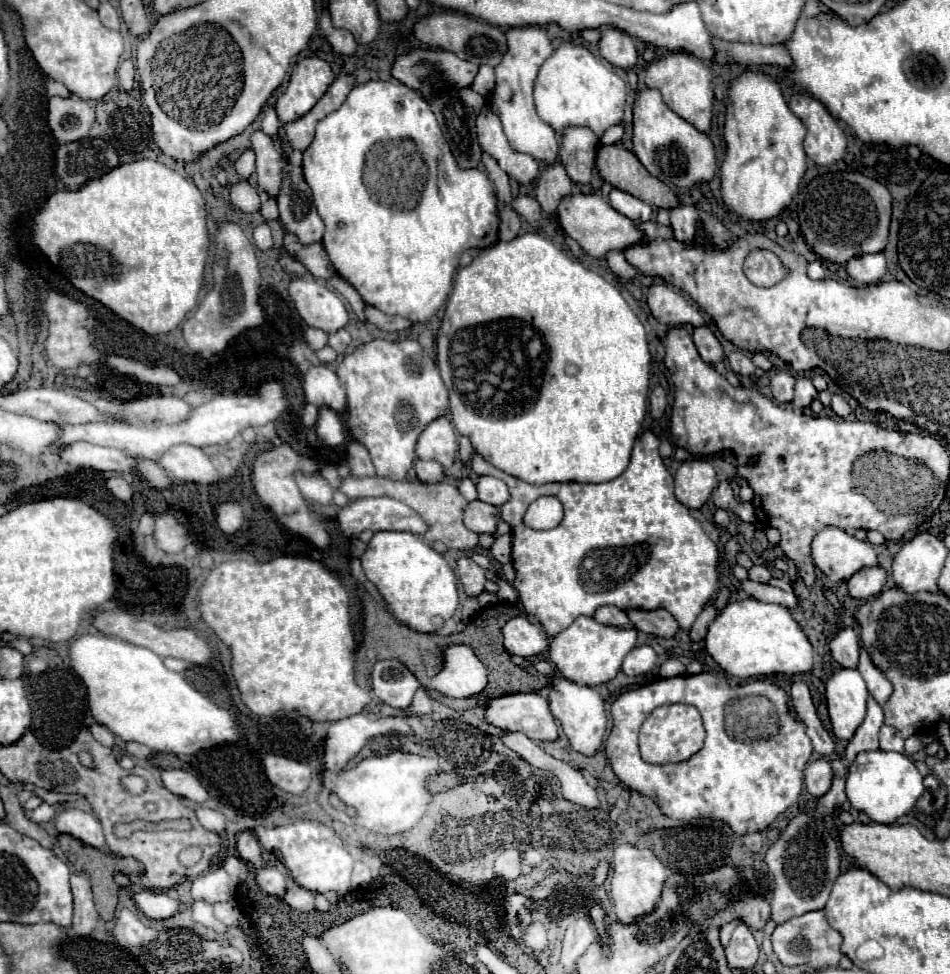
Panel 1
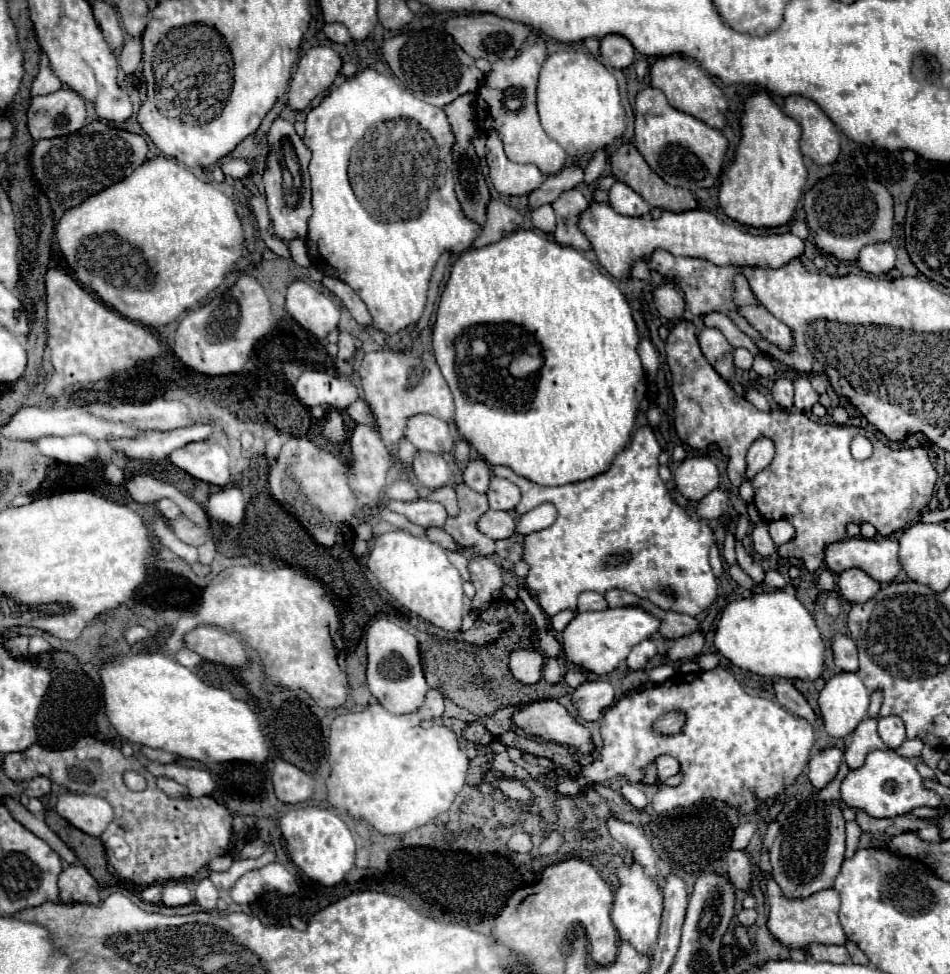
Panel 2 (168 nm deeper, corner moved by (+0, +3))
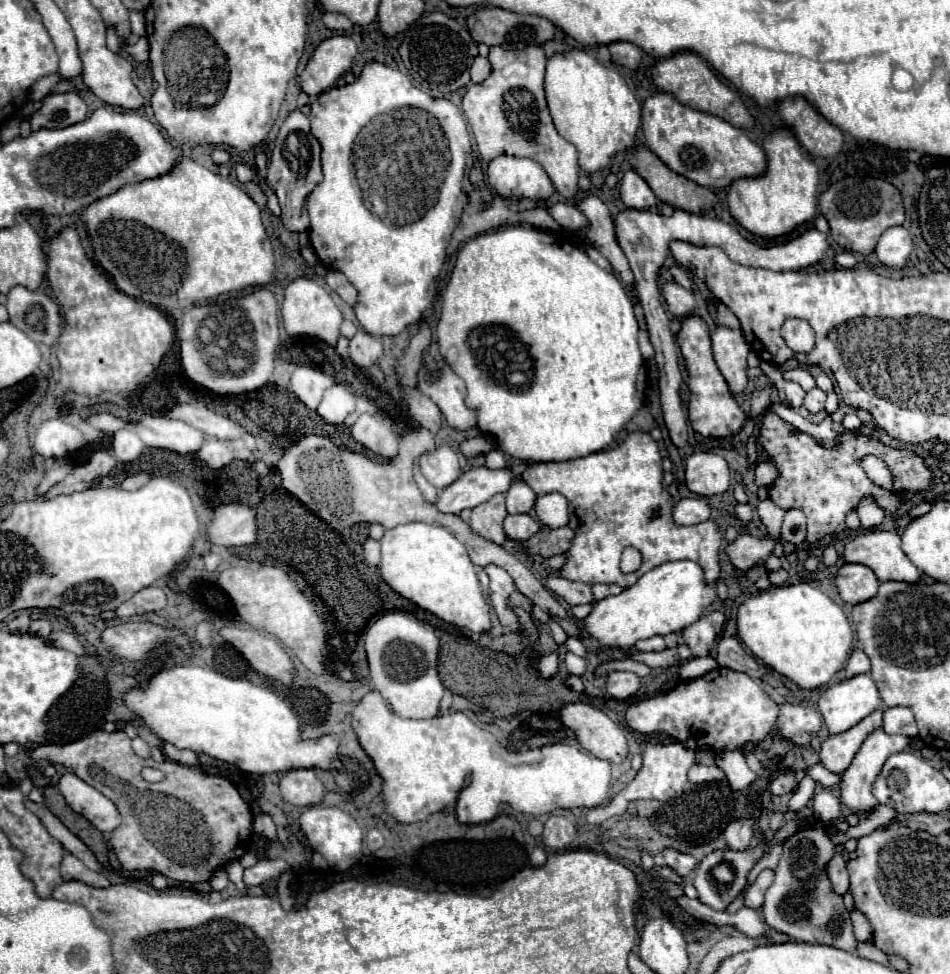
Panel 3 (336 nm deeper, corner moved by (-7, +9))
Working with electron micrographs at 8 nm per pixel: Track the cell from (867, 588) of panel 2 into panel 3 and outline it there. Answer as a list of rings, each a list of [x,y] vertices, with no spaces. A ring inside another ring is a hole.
[[[846,563],[838,569],[836,587],[840,591],[840,597],[850,605],[876,597],[878,585],[880,585],[880,581],[876,579],[874,571],[868,569],[866,565]]]

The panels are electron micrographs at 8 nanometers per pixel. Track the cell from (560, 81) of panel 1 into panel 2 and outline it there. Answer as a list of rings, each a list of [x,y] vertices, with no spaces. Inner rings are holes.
[[[557,51],[545,59],[538,78],[537,109],[539,109],[539,117],[545,133],[553,141],[557,141],[573,159],[573,163],[577,163],[579,167],[585,167],[599,149],[605,149],[607,145],[611,145],[627,129],[627,117],[621,103],[617,79],[593,55],[581,53],[581,51]]]

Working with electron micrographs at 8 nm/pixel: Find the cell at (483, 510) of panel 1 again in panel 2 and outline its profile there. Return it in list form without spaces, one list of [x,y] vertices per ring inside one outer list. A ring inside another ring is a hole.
[[[487,511],[479,519],[479,531],[491,539],[509,539],[515,535],[515,517],[507,511]]]

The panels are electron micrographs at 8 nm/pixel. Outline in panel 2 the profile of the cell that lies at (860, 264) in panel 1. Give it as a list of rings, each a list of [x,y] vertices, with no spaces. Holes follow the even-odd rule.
[[[875,243],[875,245],[863,247],[857,261],[863,271],[881,275],[895,267],[895,259],[897,259],[897,253],[891,243]]]

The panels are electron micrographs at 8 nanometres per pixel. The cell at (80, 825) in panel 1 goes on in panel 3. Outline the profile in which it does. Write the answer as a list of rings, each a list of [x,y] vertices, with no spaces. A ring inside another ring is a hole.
[[[74,773],[62,775],[58,789],[66,803],[72,807],[72,811],[84,815],[102,833],[110,833],[120,825],[122,817],[116,805],[100,791],[78,779]]]

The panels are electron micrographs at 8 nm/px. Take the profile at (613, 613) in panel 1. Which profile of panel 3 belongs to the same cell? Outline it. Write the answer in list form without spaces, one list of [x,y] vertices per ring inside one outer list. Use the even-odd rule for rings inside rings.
[[[558,575],[548,577],[546,585],[550,591],[554,591],[560,599],[564,599],[568,605],[582,605],[582,603],[596,603],[592,597],[592,585],[588,583],[576,583],[562,579]]]

